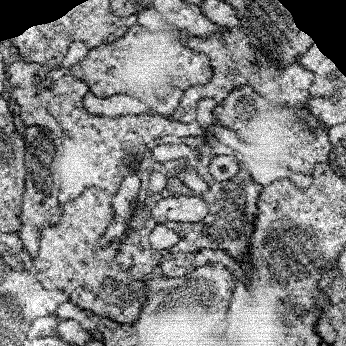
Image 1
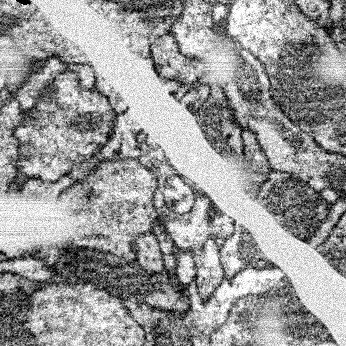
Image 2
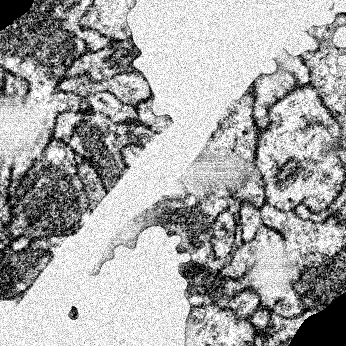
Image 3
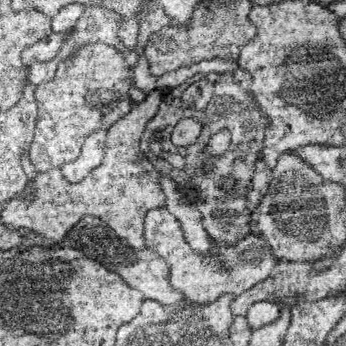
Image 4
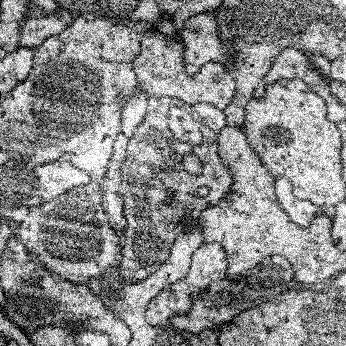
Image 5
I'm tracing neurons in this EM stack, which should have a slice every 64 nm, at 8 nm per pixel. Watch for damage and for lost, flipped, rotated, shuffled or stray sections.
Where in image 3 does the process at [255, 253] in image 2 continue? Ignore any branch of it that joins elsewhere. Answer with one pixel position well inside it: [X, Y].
[51, 198]

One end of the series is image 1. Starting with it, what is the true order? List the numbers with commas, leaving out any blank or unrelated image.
1, 4, 5, 3, 2

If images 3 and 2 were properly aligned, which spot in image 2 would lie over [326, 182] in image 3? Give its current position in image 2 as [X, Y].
[54, 89]

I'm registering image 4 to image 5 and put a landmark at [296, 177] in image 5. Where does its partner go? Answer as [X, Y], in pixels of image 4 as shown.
[80, 138]

